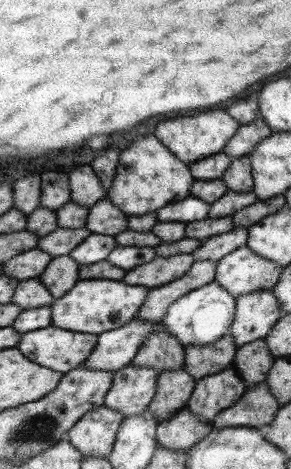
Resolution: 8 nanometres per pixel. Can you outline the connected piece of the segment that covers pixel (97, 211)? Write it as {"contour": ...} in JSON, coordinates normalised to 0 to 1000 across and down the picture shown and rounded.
{"contour":[[[351,422],[302,443],[289,484],[306,499],[395,503],[436,488],[436,463],[375,426]]]}

